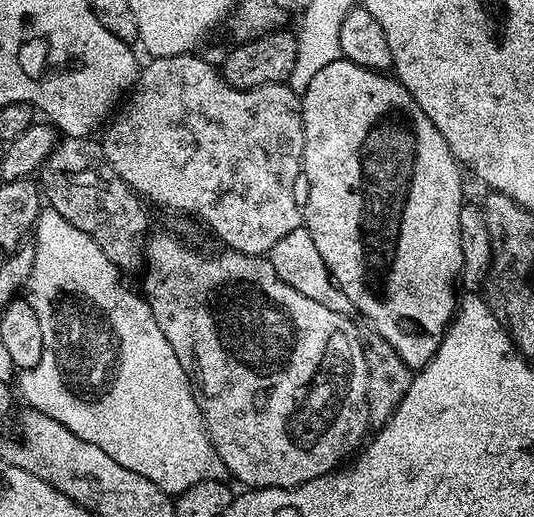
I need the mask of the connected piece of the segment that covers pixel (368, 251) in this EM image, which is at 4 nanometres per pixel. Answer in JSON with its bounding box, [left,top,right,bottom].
[301,59,465,370]

